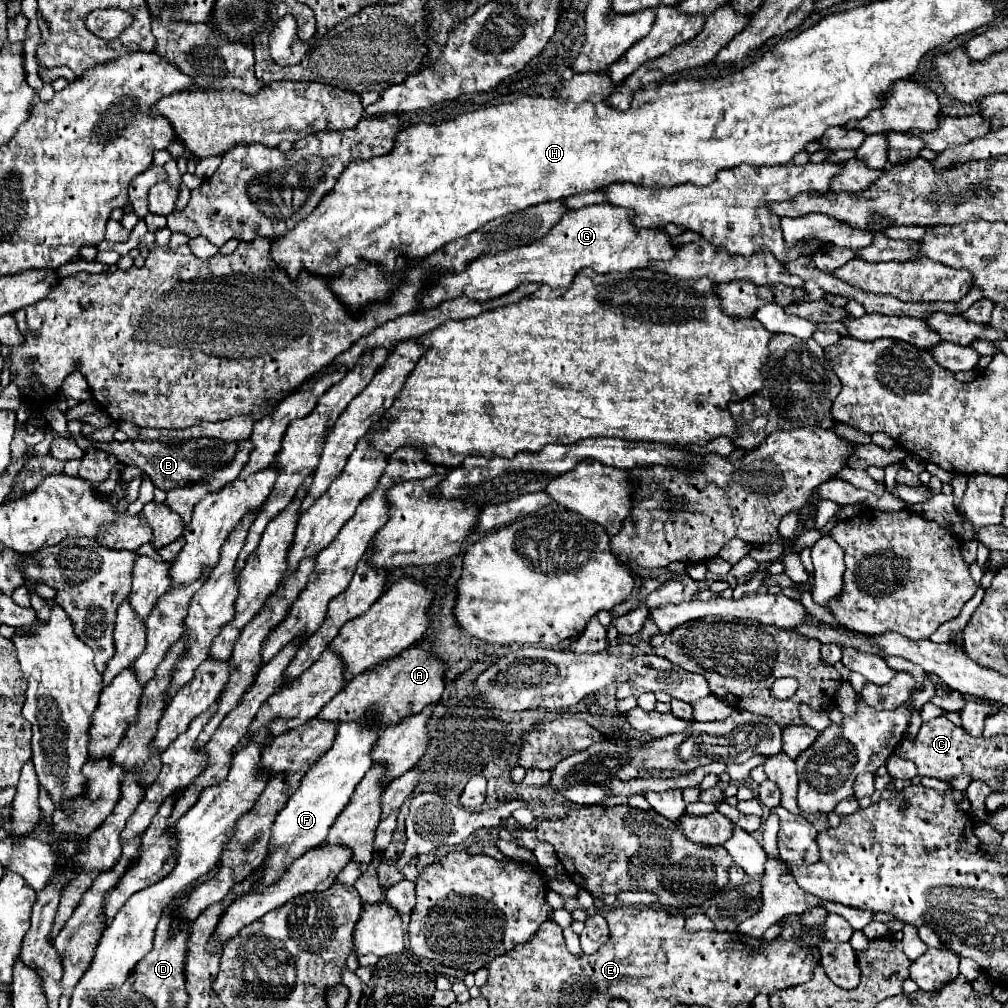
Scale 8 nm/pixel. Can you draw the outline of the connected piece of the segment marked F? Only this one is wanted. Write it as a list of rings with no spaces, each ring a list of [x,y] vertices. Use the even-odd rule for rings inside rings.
[[[346,721],[338,727],[334,745],[330,751],[326,751],[316,765],[310,767],[310,771],[304,775],[300,787],[290,797],[288,805],[278,813],[276,823],[272,827],[272,839],[268,847],[266,857],[266,871],[264,877],[254,883],[252,891],[270,885],[278,881],[286,865],[290,865],[294,859],[298,859],[304,851],[316,847],[322,843],[328,835],[328,829],[336,821],[336,817],[346,809],[348,801],[352,799],[352,793],[358,785],[358,781],[364,777],[364,773],[372,767],[372,747],[378,741],[378,731],[368,729],[368,725],[356,725],[356,721]]]

